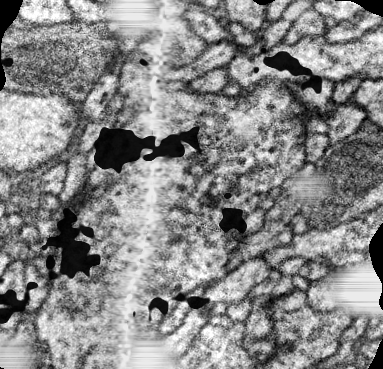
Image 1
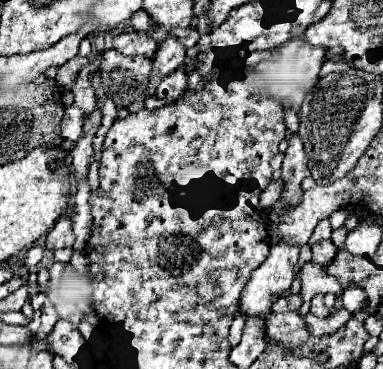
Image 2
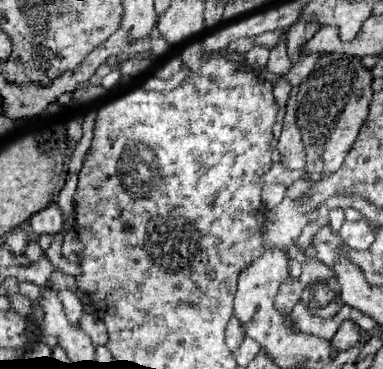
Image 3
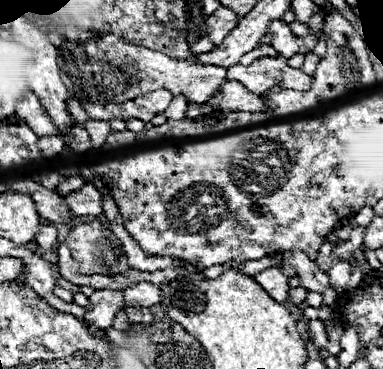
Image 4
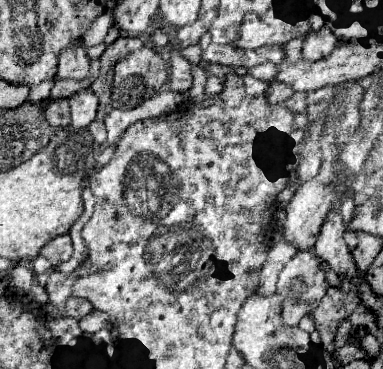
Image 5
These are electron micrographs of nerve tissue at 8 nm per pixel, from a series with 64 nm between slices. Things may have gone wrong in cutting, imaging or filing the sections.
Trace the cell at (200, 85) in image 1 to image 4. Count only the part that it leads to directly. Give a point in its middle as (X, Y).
(89, 201)

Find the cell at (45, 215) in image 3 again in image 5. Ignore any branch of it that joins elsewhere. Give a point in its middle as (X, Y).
(60, 250)

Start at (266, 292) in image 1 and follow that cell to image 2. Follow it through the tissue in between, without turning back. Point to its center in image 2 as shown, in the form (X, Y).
(323, 253)

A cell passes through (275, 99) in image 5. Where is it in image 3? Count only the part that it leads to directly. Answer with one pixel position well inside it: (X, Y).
(278, 63)

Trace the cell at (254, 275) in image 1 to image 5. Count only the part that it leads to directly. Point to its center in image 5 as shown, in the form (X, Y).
(266, 343)

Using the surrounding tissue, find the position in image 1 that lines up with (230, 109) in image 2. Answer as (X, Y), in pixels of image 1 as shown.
(259, 124)

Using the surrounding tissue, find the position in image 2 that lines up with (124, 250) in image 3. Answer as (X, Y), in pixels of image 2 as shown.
(132, 265)

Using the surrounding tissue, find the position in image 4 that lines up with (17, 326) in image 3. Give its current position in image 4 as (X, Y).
(369, 302)

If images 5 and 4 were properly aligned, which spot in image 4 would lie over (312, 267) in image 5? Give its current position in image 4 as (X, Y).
(252, 66)

